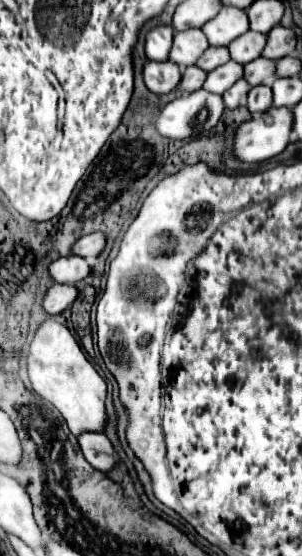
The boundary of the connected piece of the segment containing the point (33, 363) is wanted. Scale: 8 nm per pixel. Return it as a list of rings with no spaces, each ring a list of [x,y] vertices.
[[[47,319],[37,327],[27,353],[27,375],[33,391],[41,395],[45,401],[49,401],[65,417],[73,435],[79,435],[81,431],[103,431],[107,421],[107,385],[101,379],[101,375],[93,369],[93,365],[87,361],[79,343],[65,325]]]

